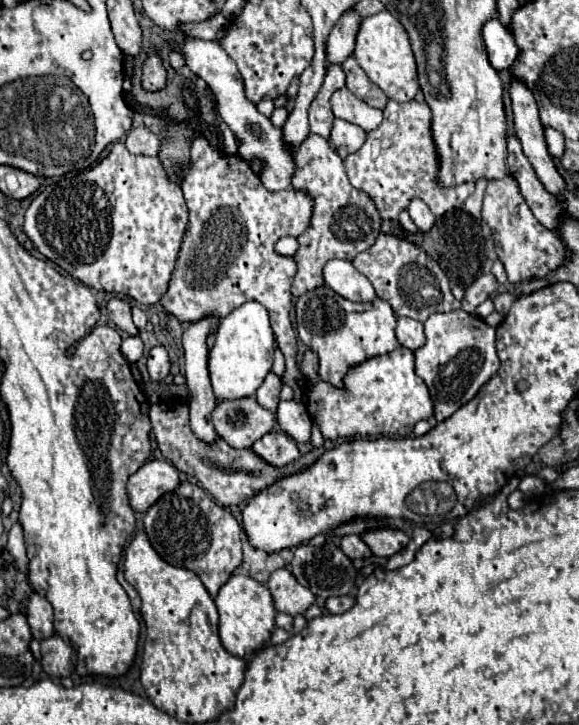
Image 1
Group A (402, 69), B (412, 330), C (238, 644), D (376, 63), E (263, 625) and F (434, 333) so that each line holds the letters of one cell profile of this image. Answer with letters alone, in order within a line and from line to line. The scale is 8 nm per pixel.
A D
B
C E
F

